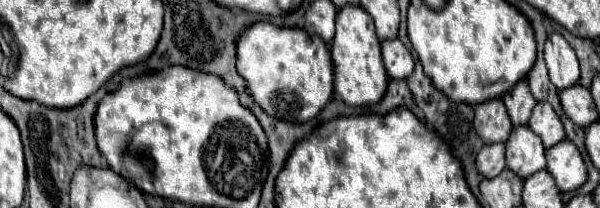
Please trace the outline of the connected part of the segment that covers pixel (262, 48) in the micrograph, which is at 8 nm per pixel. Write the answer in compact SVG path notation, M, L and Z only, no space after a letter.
M268 21L254 23L238 39L238 73L246 77L248 91L258 101L258 105L268 115L288 123L306 123L314 119L334 95L334 89L332 89L334 65L330 61L329 46L320 37L308 35L304 29L276 27Z

